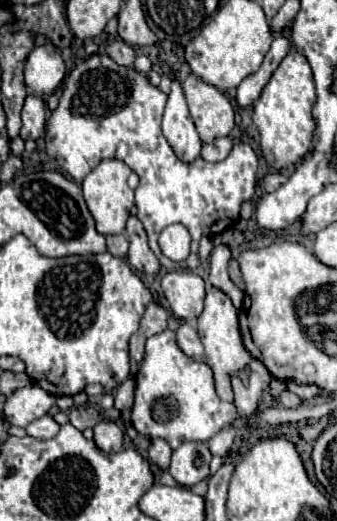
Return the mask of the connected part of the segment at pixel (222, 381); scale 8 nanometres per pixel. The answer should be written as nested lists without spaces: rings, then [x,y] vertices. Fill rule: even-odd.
[[[207,287],[207,295],[205,295],[205,309],[203,313],[197,317],[197,333],[199,339],[205,347],[207,353],[207,365],[213,369],[215,373],[215,387],[217,387],[217,395],[225,401],[233,401],[233,389],[229,383],[231,375],[237,375],[241,369],[247,367],[247,363],[253,359],[249,355],[249,351],[243,347],[241,341],[241,333],[239,333],[239,321],[237,321],[239,311],[235,309],[235,305],[231,303],[231,299],[217,287]]]

